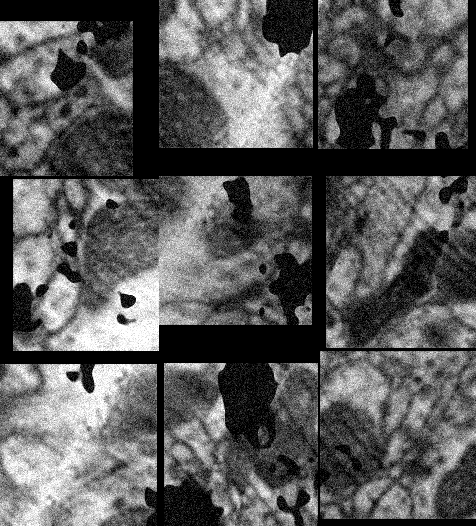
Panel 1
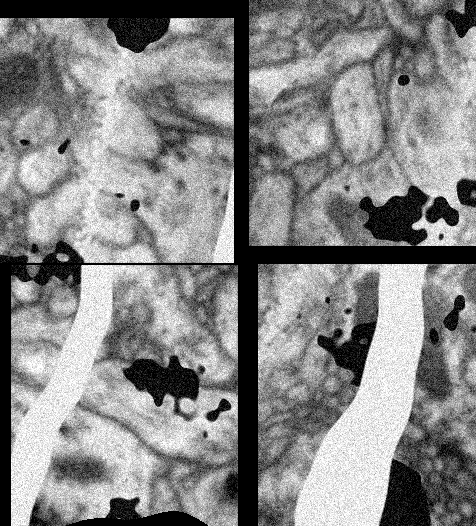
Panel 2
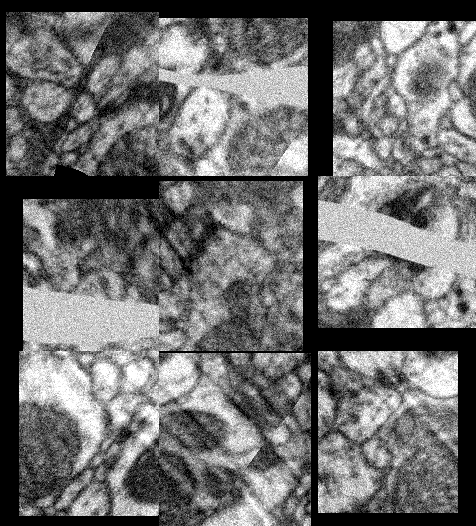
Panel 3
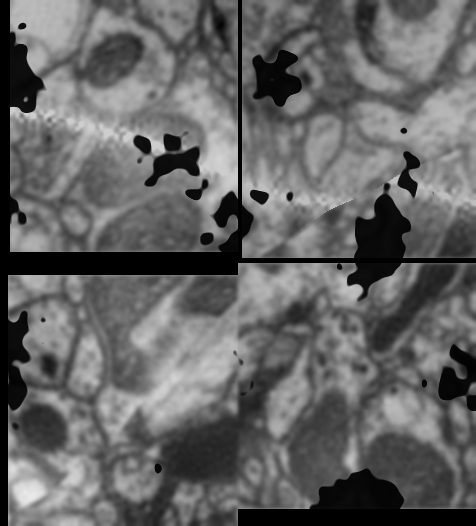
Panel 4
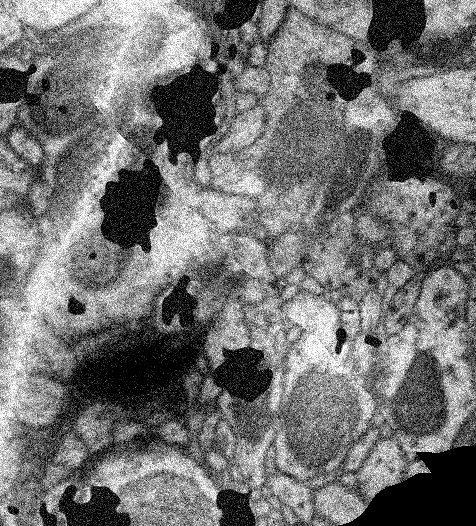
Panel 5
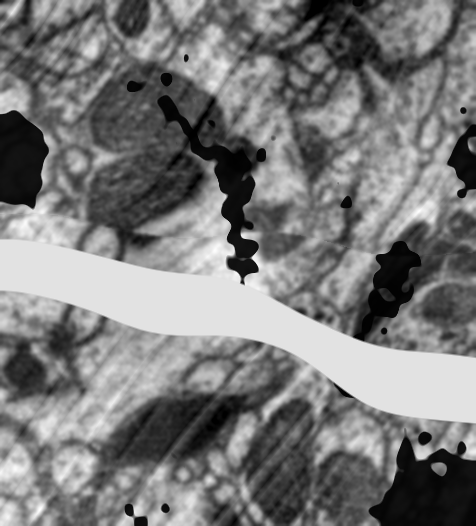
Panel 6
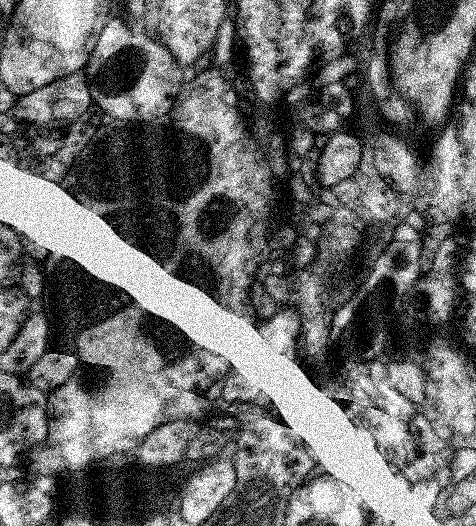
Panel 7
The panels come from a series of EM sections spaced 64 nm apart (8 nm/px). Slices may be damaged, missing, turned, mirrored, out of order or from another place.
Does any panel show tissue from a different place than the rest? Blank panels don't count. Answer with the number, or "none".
2

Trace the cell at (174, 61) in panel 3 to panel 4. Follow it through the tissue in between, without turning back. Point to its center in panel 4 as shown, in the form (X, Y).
(34, 349)

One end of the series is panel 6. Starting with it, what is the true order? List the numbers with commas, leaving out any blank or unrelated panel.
6, 1, 7, 4, 5, 3

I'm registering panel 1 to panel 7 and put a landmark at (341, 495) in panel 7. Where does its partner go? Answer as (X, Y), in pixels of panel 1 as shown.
(367, 379)

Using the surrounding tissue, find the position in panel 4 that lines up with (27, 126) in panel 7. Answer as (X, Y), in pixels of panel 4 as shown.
(36, 132)

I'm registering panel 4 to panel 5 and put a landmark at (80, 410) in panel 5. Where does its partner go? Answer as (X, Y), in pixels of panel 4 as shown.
(173, 486)

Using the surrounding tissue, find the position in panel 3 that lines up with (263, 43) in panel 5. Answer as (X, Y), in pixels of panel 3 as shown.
(188, 269)

